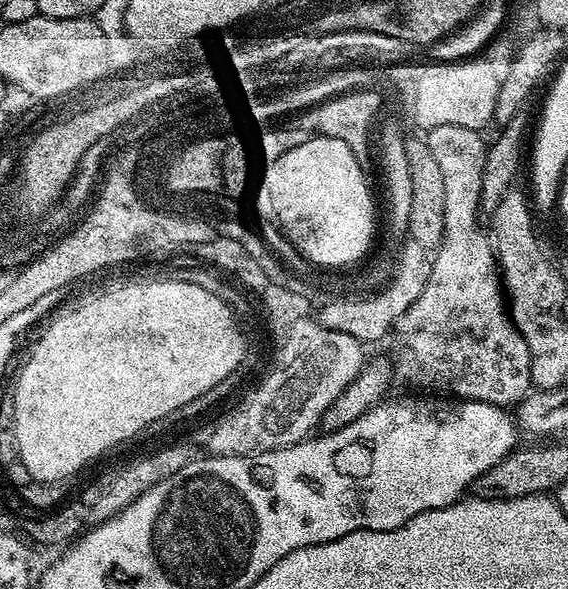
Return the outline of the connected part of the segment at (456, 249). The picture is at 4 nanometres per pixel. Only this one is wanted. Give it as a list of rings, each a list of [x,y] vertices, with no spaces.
[[[442,125],[426,130],[425,140],[429,151],[433,151],[433,159],[437,159],[437,167],[441,167],[441,179],[445,183],[445,231],[438,249],[434,250],[431,263],[431,274],[417,299],[403,315],[395,321],[393,338],[399,346],[395,349],[393,356],[393,373],[407,385],[412,385],[412,390],[426,391],[431,395],[450,395],[452,398],[461,401],[484,401],[490,405],[500,407],[515,407],[532,388],[531,383],[531,360],[529,359],[529,347],[525,339],[519,334],[519,329],[511,320],[508,306],[505,304],[505,293],[501,288],[501,277],[497,272],[497,254],[489,240],[486,232],[479,233],[479,217],[481,210],[479,200],[481,199],[481,187],[483,186],[483,172],[485,171],[485,161],[488,142],[483,141],[484,134],[477,129],[469,127],[457,127],[456,125]]]

